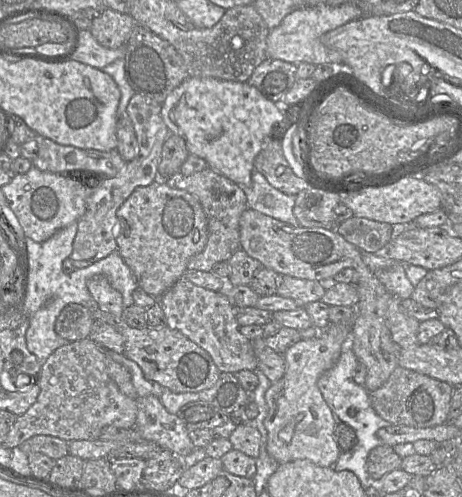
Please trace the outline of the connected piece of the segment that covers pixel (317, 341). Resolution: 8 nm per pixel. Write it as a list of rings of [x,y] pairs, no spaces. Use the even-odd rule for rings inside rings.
[[[330,324],[312,339],[301,339],[284,354],[284,376],[265,392],[268,414],[264,419],[267,430],[267,452],[278,463],[307,459],[320,467],[334,465],[342,452],[335,439],[337,418],[324,400],[317,381],[331,369],[351,337],[351,326]]]

